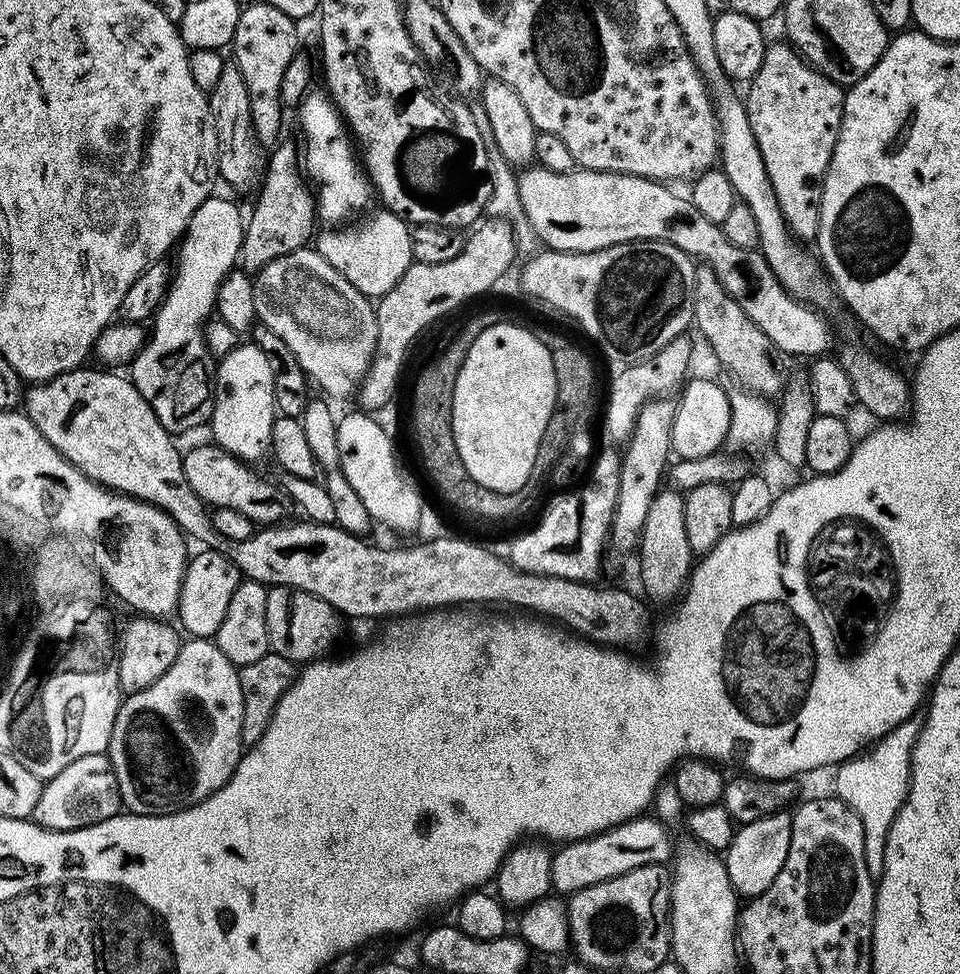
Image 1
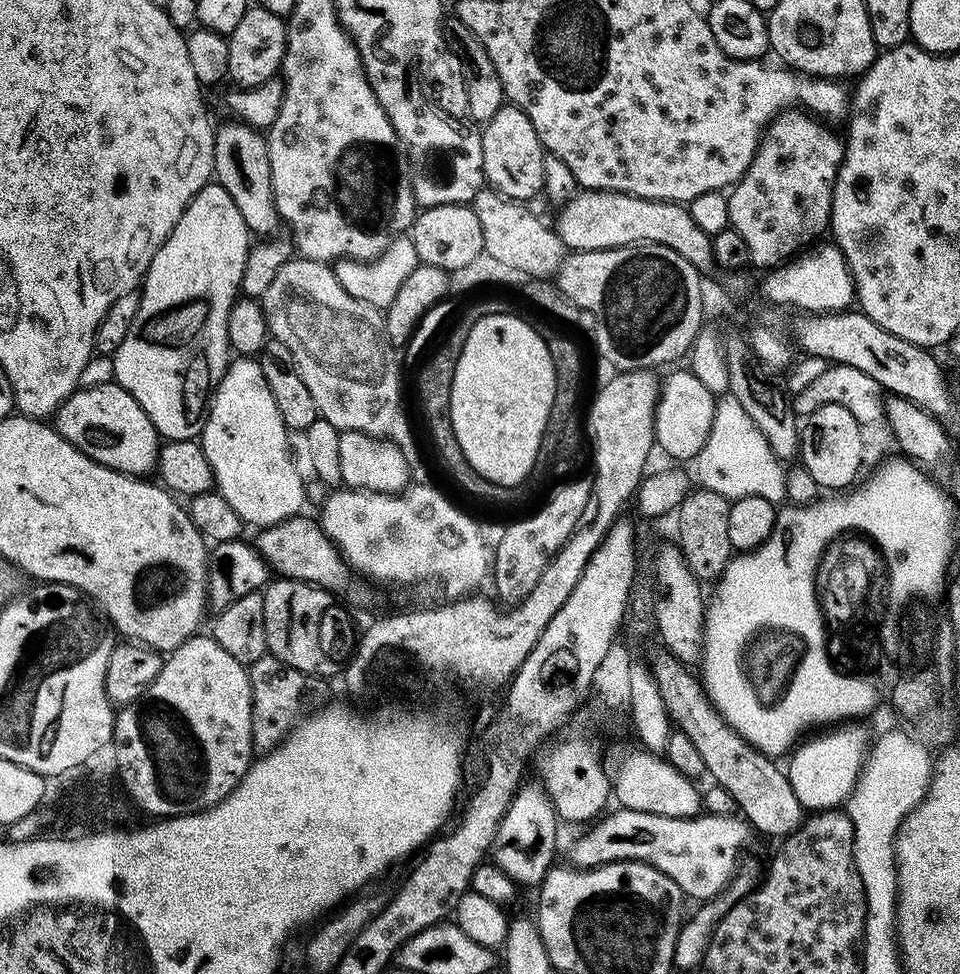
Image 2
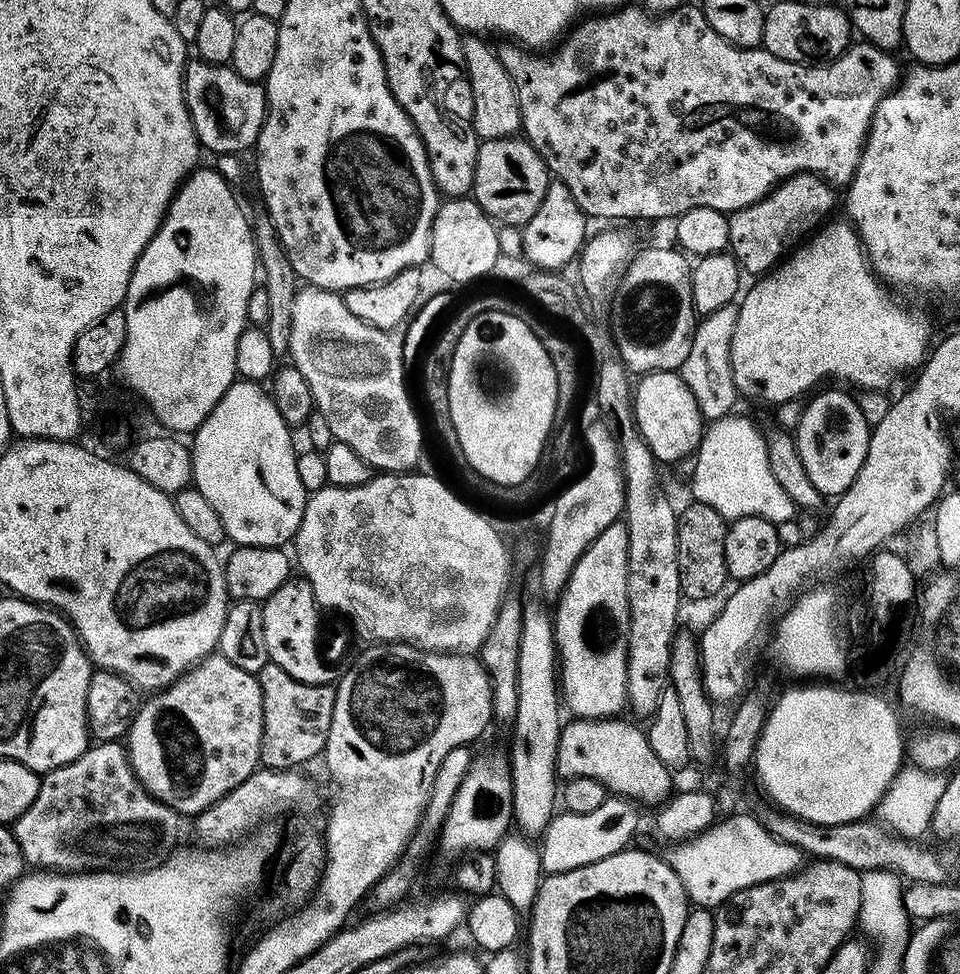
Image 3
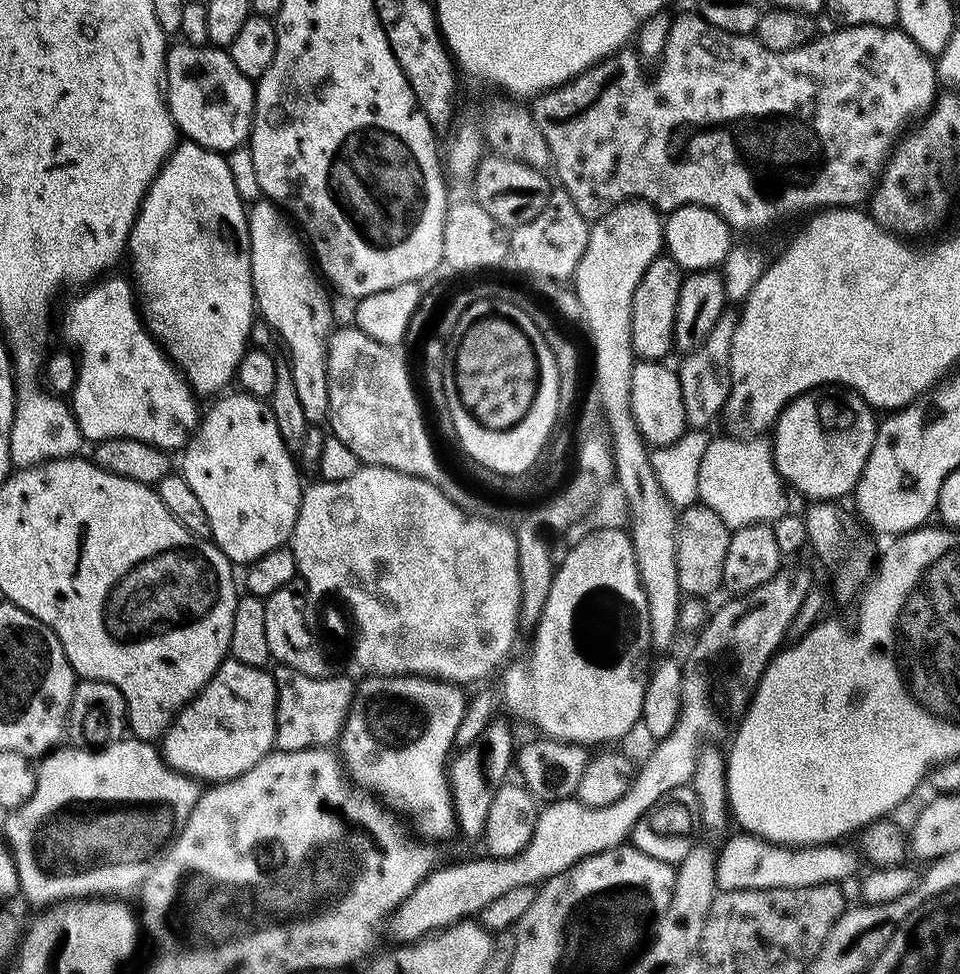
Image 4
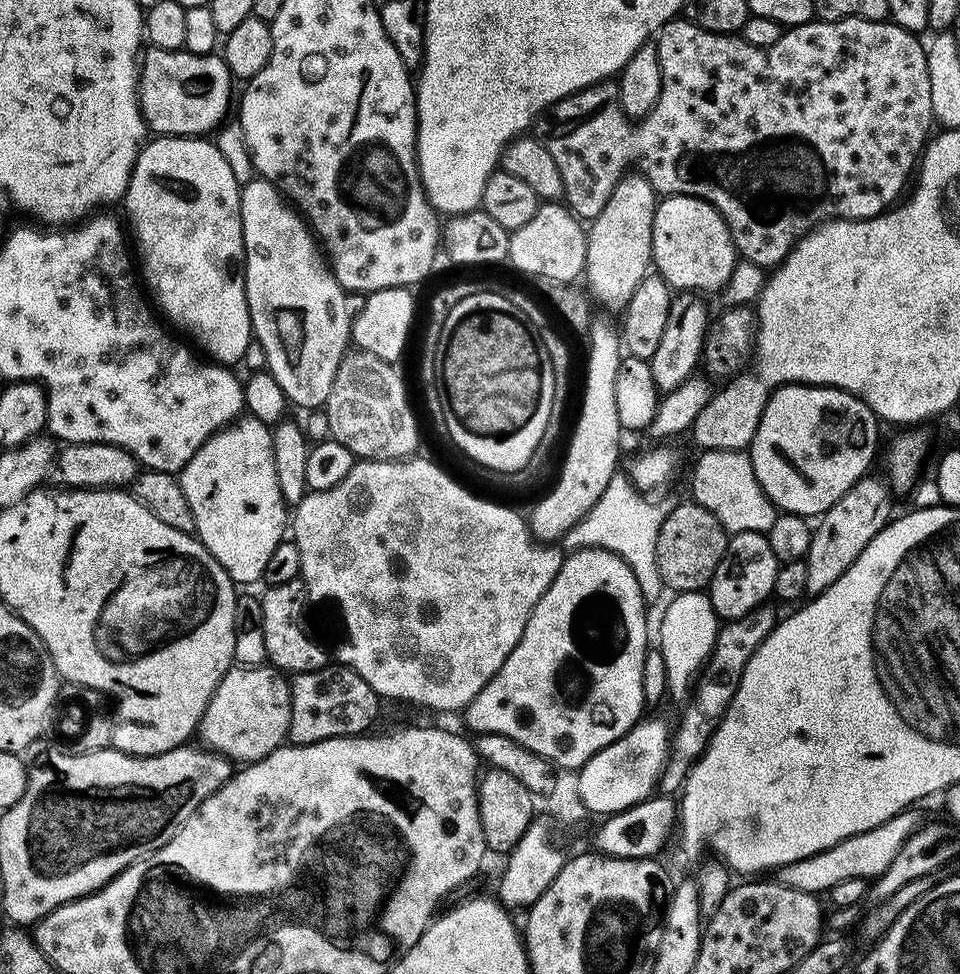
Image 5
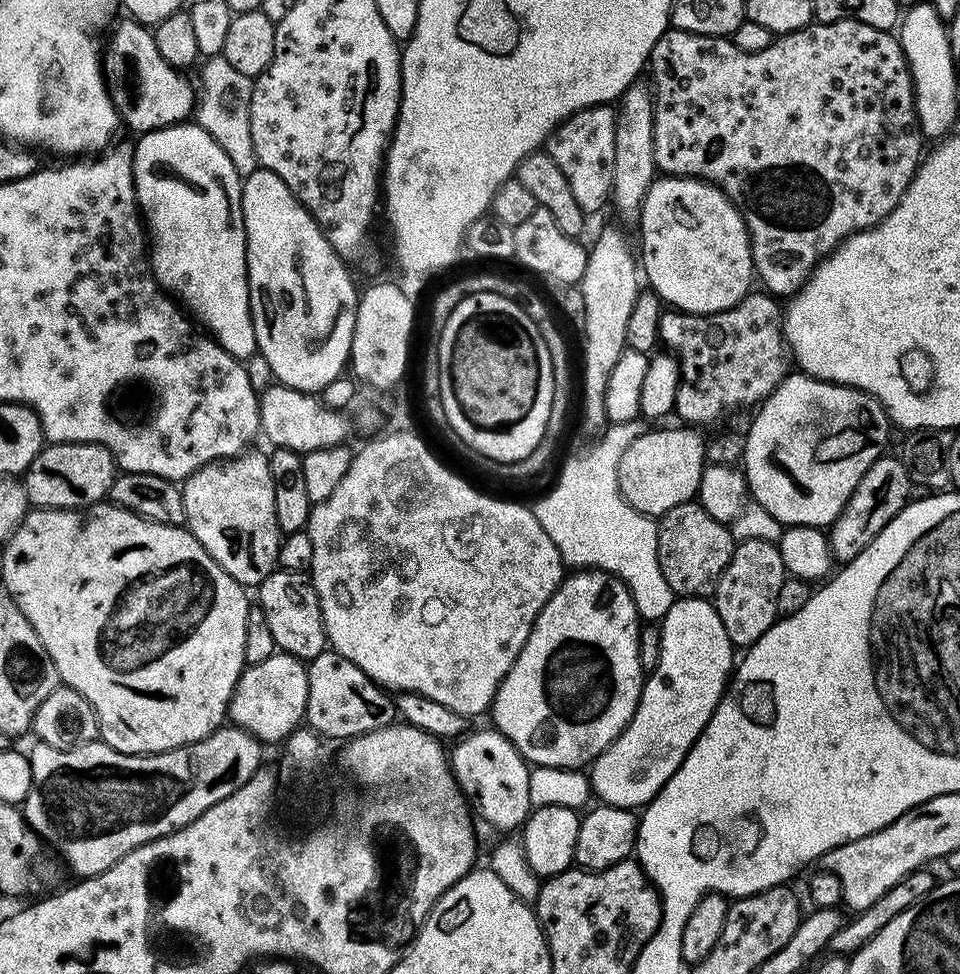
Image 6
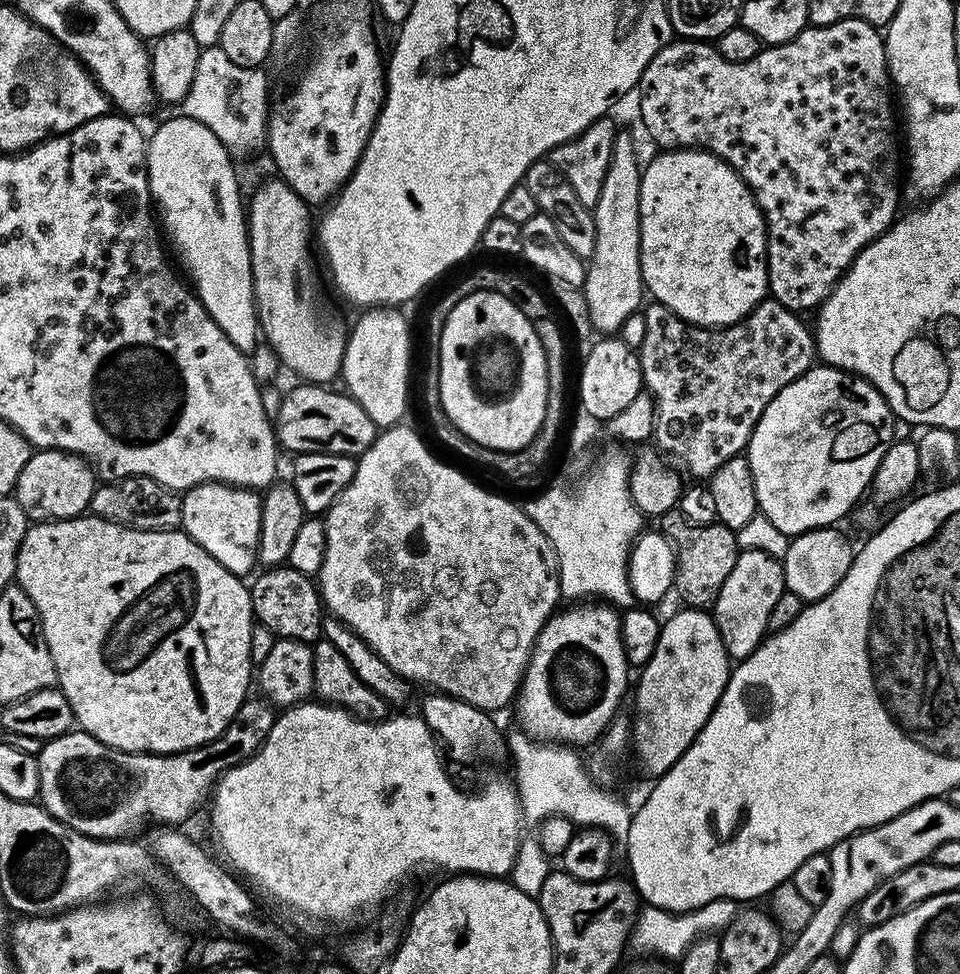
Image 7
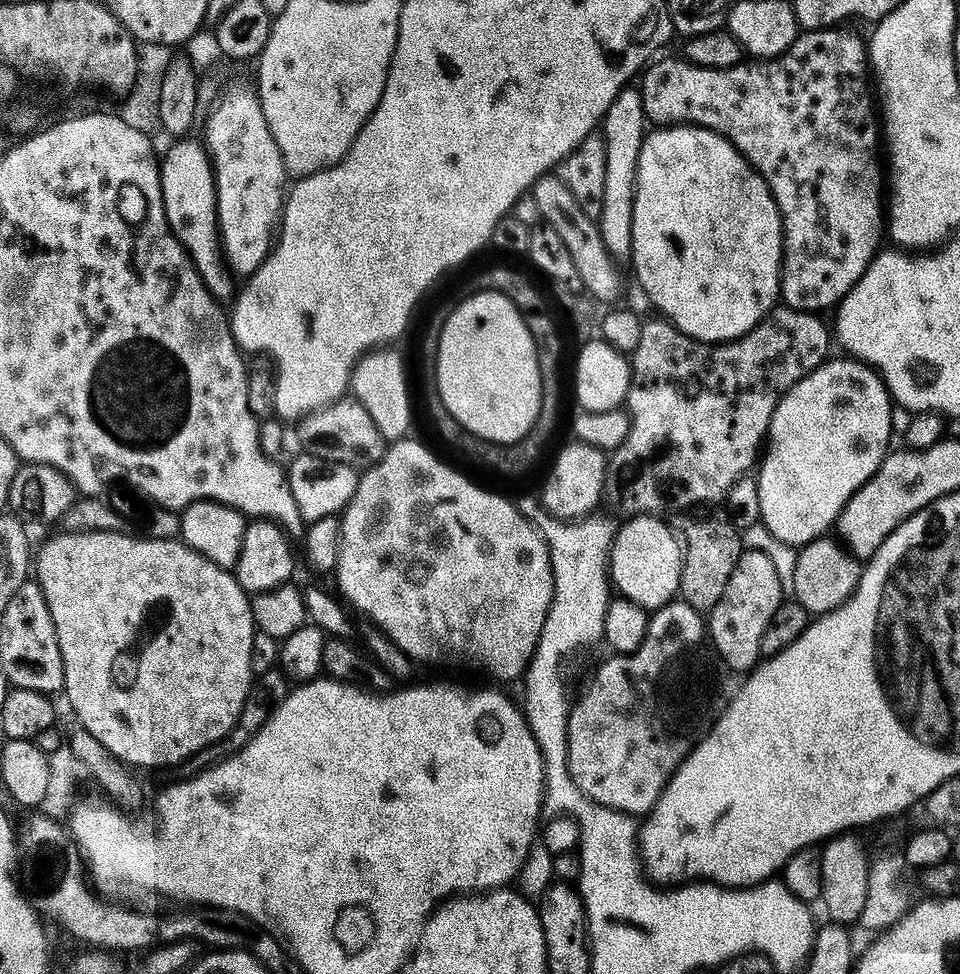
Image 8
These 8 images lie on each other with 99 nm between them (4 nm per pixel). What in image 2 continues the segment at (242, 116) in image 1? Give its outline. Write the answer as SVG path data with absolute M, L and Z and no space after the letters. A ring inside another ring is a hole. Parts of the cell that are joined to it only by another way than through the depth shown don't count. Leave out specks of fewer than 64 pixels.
M243 122L219 125L216 128L216 145L214 146L214 180L234 198L242 222L246 222L249 233L256 238L268 238L273 235L282 221L276 203L270 178L270 154L265 133L259 128L252 128Z

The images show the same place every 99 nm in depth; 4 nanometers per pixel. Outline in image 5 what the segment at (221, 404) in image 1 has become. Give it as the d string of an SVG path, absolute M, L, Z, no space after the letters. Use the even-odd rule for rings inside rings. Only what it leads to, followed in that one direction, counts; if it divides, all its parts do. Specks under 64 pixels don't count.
M251 414L241 415L204 441L178 476L192 510L195 535L226 570L233 584L252 584L268 568L276 552L276 542L286 536L290 512L286 507L276 473L276 455L272 449L272 428Z

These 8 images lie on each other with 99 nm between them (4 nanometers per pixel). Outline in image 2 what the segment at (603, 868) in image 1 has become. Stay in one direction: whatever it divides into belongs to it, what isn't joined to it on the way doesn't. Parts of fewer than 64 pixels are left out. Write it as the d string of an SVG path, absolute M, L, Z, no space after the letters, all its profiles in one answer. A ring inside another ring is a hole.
M617 807L615 811L609 811L603 815L594 826L597 826L596 828L573 844L572 849L568 852L567 860L571 867L583 870L606 866L614 862L641 860L644 864L654 866L662 874L669 876L679 886L685 897L692 899L693 896L698 902L711 901L713 897L719 897L741 867L740 855L743 854L744 847L748 844L750 825L739 815L701 814L687 820L686 818L666 818L662 814L642 814L642 810L630 810L622 807Z

